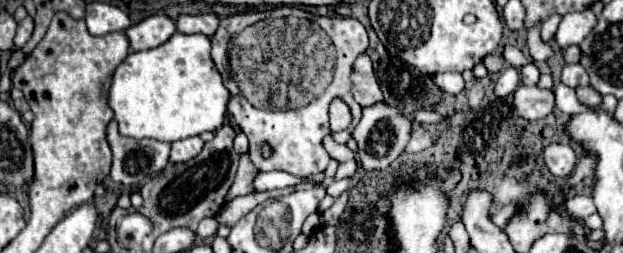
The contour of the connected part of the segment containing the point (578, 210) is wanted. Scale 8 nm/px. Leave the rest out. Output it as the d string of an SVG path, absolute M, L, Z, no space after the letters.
M572 196L572 198L566 200L564 210L566 210L566 214L570 214L572 218L584 220L584 218L588 218L590 214L596 212L596 206L594 206L594 202L592 202L590 196Z

